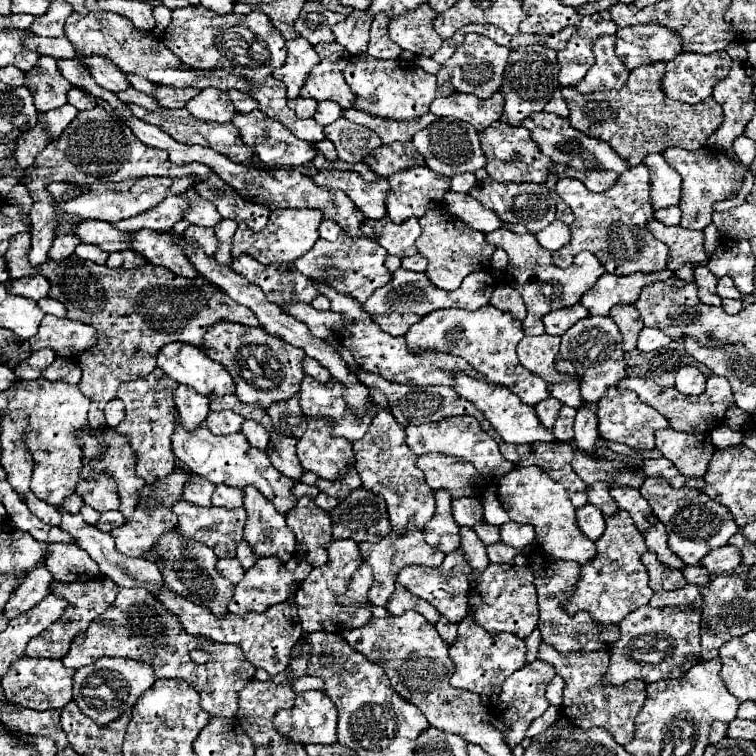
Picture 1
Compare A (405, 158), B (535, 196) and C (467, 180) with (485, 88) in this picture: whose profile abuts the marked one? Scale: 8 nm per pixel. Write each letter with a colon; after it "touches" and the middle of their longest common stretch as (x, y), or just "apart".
A: apart
B: apart
C: apart

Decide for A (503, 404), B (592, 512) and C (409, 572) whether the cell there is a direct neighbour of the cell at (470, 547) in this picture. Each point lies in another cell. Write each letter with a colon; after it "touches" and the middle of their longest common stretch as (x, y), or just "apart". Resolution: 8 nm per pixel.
A: apart
B: apart
C: touches (468, 564)

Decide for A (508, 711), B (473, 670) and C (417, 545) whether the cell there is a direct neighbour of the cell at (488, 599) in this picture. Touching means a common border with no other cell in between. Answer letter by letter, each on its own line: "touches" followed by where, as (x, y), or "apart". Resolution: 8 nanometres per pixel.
A: apart
B: touches (490, 633)
C: apart

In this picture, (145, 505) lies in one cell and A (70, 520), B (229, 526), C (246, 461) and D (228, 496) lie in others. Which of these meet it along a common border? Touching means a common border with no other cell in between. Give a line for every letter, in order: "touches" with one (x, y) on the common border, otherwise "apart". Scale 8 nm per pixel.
A: touches (120, 551)
B: touches (175, 512)
C: touches (187, 468)
D: apart

